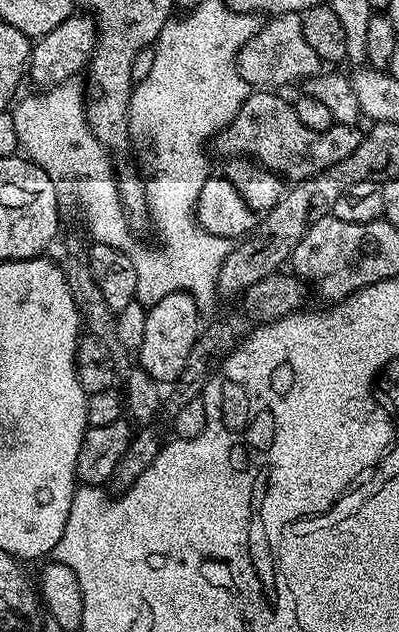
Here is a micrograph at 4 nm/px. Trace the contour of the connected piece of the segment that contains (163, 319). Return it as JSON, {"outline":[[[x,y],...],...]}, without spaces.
{"outline":[[[172,292],[167,298],[148,305],[143,346],[135,349],[135,360],[158,385],[171,386],[189,364],[191,350],[199,335],[197,311],[199,305],[188,292]]]}

